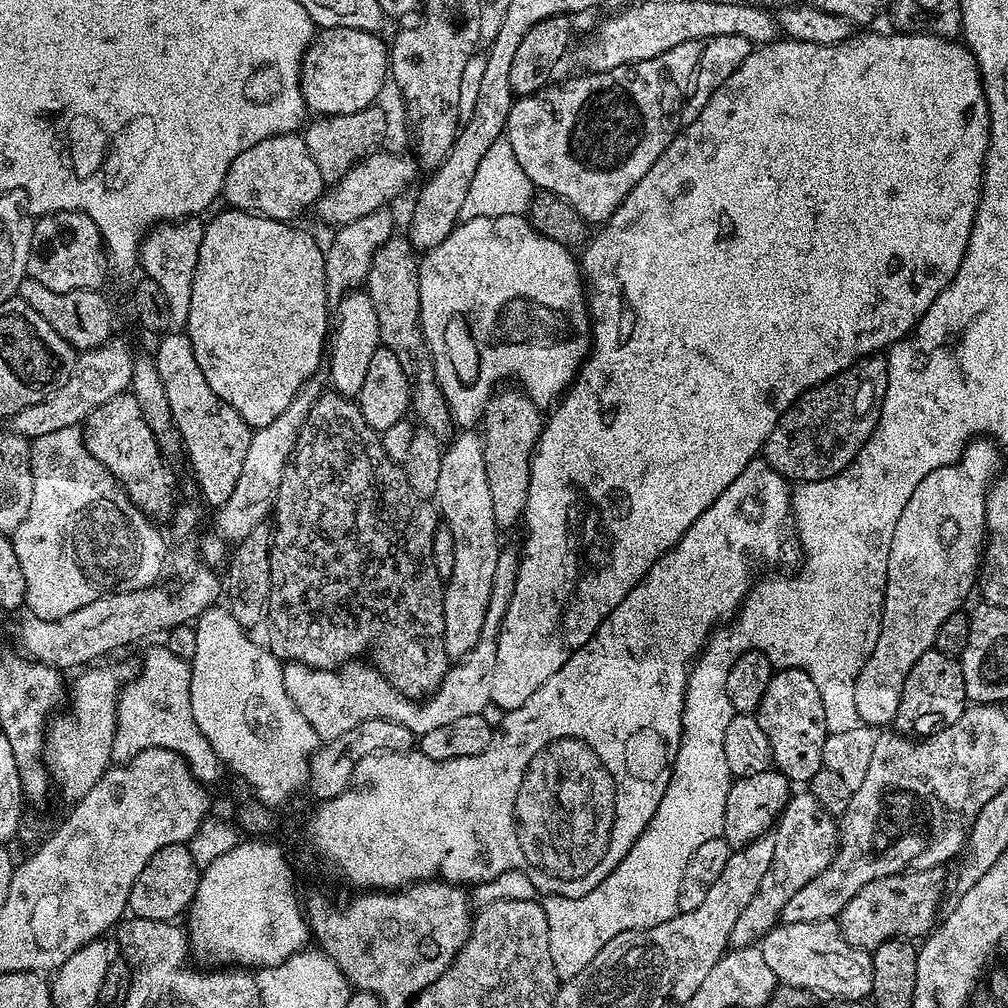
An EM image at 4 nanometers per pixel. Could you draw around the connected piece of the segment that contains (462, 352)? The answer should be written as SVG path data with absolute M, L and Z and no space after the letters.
M512 215L472 218L461 223L434 250L435 256L432 285L426 288L424 334L435 357L437 382L455 423L464 430L475 429L493 399L492 391L503 380L517 380L521 384L517 385L538 405L559 401L573 387L572 379L579 372L581 375L594 344L590 304L588 308L584 301L584 280L572 257L575 255L545 236L523 215Z

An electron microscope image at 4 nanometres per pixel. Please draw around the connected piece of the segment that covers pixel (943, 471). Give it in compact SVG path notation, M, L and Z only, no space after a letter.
M991 439L973 440L956 463L939 468L920 483L898 522L898 530L894 534L890 550L888 581L884 591L884 609L880 615L878 642L865 662L854 690L854 702L858 702L858 714L865 725L891 725L895 721L898 702L902 698L902 686L914 662L918 662L922 654L933 651L940 628L958 611L960 603L967 598L968 591L977 583L982 553L986 548L986 497L994 480L992 472L1001 471L999 450L1001 451Z

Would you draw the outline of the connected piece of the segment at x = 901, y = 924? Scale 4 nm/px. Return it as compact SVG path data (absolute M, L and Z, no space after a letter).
M925 868L923 872L907 871L899 876L866 882L866 886L862 886L862 890L858 890L858 894L854 894L854 898L850 898L850 902L846 902L846 906L840 911L838 923L846 942L850 946L871 950L887 940L899 938L915 941L916 936L927 937L937 923L936 911L940 908L940 891L944 888L942 873L940 868Z

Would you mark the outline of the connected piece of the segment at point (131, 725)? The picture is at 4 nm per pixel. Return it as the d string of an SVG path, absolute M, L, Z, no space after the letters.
M161 650L152 652L144 660L144 669L137 680L131 679L125 683L116 702L116 737L112 742L112 759L116 762L133 760L142 750L147 748L169 748L172 752L179 752L188 762L192 775L201 782L212 780L216 776L218 761L212 753L212 748L206 738L198 730L192 717L190 708L190 678L192 669L189 661L180 659L173 652Z

